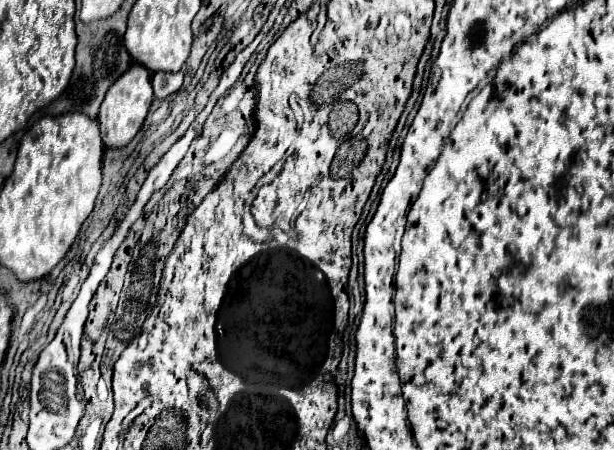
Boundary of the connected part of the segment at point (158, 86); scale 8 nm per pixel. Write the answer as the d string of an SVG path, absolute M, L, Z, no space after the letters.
M157 72L153 74L151 78L151 84L153 84L153 92L155 92L155 98L167 98L169 94L177 92L183 84L183 72Z

